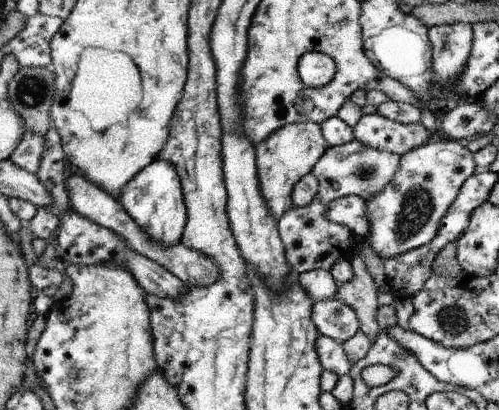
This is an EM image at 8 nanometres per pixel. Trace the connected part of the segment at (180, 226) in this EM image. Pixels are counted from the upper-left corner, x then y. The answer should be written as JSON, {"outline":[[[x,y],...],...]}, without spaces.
{"outline":[[[158,157],[125,185],[119,202],[124,211],[136,221],[138,227],[160,247],[162,245],[172,247],[172,245],[181,243],[188,220],[188,210],[185,206],[184,190],[177,166],[172,165],[169,161],[162,161]]]}

